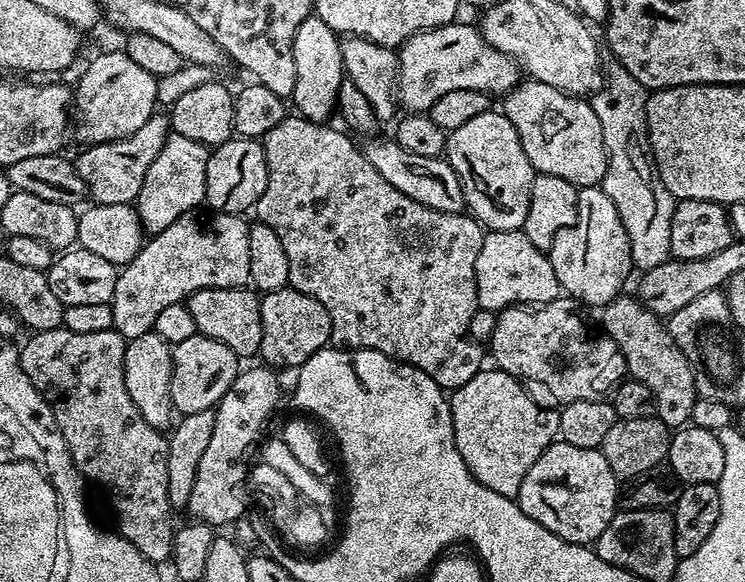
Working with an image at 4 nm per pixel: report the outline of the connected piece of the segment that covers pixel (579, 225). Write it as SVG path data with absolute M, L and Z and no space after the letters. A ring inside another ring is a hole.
M600 186L579 189L578 218L574 218L574 226L566 226L566 230L556 235L546 255L554 266L554 274L558 274L561 289L573 301L581 300L593 310L603 308L621 295L628 275L634 272L626 226L622 226L614 202L610 202Z

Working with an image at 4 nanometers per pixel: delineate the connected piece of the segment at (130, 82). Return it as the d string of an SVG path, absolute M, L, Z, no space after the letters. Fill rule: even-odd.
M123 50L117 52L104 52L96 56L84 68L80 81L74 84L74 136L81 140L81 145L101 144L114 142L134 134L157 111L156 102L157 77L152 76L142 66L134 66L130 62L128 53Z

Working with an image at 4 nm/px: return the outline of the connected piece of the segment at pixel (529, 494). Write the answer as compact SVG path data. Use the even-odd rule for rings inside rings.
M563 442L550 445L526 470L526 478L522 478L520 495L518 497L520 509L534 522L546 526L558 538L562 538L571 544L591 545L610 526L610 522L616 517L618 511L618 481L614 470L610 470L610 462L606 462L603 452L599 448L583 448L582 446L570 446Z

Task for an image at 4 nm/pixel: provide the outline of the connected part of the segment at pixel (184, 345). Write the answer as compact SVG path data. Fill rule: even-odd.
M194 335L186 342L178 342L172 348L172 373L170 374L170 398L172 407L180 416L198 414L198 410L213 410L230 390L234 378L242 371L241 357L230 346L222 346L214 338Z

